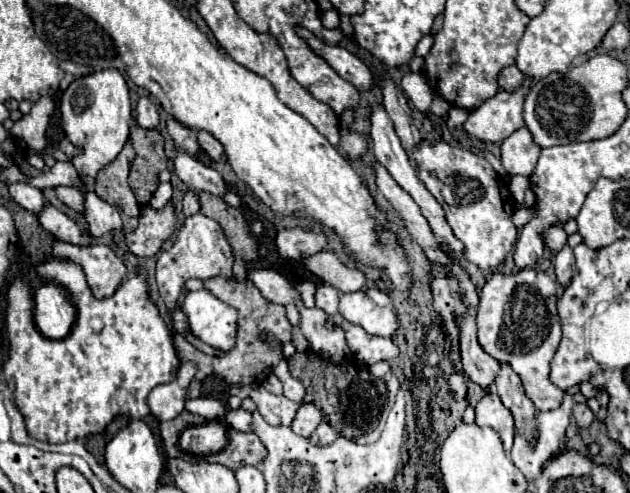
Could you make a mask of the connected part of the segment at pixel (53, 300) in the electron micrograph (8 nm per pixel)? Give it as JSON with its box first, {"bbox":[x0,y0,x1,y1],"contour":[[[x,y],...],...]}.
{"bbox":[34,282,76,340],"contour":[[[56,282],[42,284],[34,294],[34,324],[52,340],[66,338],[76,322],[76,308],[64,290]]]}

